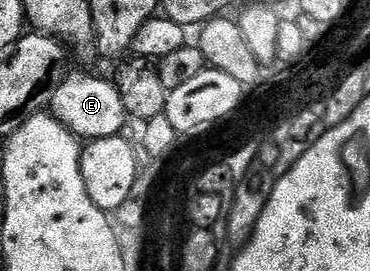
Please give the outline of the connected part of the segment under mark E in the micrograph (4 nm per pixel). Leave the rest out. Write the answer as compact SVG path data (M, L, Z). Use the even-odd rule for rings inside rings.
M86 69L78 70L82 71L71 70L65 75L50 95L49 114L82 141L122 135L122 126L126 123L126 115L128 116L128 104L122 100L118 83L105 79L102 75L89 75Z

